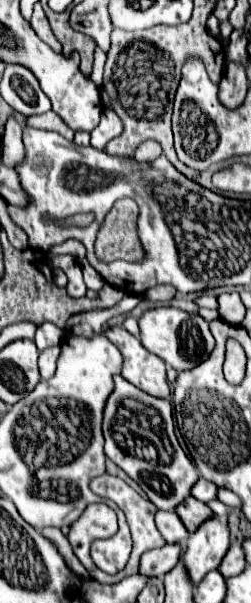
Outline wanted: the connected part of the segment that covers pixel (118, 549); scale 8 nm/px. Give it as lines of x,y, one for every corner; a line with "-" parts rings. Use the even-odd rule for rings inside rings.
112,501
106,503
109,507
114,508
119,515
119,531
109,539
98,539
93,541
91,546
91,557
99,569
105,573
119,573
131,553
131,533
129,525
125,521
123,511

